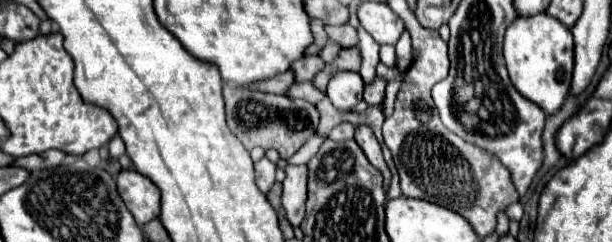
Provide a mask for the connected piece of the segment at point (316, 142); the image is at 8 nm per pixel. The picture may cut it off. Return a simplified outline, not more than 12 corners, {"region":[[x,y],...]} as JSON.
{"region":[[315,134],[287,164],[309,162],[327,136]]}

